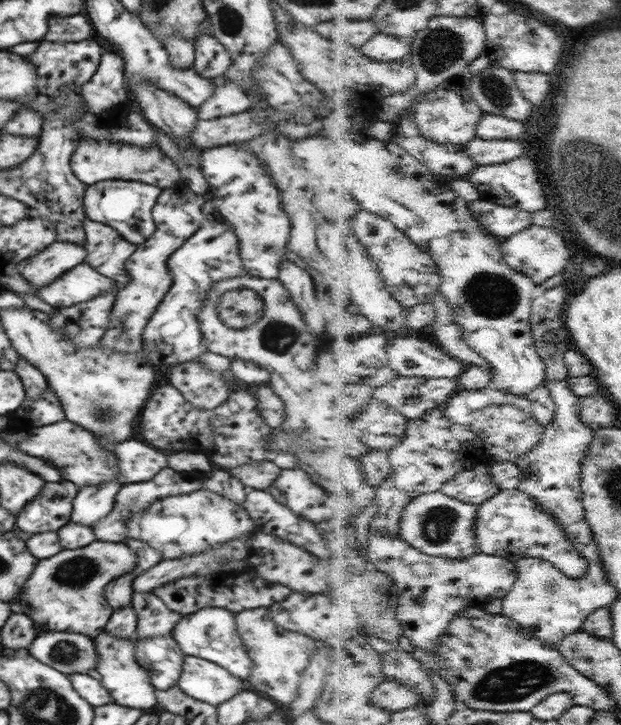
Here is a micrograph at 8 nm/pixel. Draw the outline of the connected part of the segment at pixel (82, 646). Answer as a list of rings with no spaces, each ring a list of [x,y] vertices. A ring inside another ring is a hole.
[[[41,632],[28,648],[31,656],[68,676],[93,674],[96,667],[96,647],[84,634],[72,632]]]

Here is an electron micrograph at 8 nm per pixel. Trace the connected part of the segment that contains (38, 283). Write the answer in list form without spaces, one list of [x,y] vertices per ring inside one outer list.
[[[56,241],[48,247],[30,260],[20,261],[18,265],[20,276],[32,285],[33,294],[38,294],[40,287],[52,283],[87,258],[85,245],[78,243]]]

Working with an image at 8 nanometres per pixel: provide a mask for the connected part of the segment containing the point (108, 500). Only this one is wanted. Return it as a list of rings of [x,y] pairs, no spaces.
[[[118,480],[94,484],[84,487],[78,492],[72,504],[70,522],[82,524],[82,526],[94,526],[114,508],[114,500],[122,484]]]

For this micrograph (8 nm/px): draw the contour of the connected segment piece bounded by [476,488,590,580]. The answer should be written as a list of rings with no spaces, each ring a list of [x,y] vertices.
[[[520,488],[502,489],[494,498],[486,500],[479,508],[476,533],[482,553],[524,561],[526,558],[542,558],[551,562],[558,575],[568,578],[584,578],[590,570],[590,561],[570,541],[566,529],[558,517],[546,509],[526,491]]]

